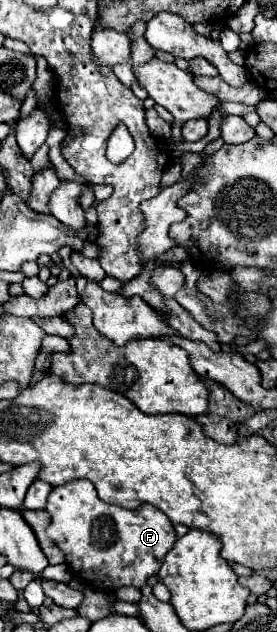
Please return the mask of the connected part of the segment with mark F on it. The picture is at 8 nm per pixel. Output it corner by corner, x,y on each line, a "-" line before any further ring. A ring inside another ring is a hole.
72,480
52,488
46,510
52,518
46,534
66,554
66,564
74,576
98,590
116,590
122,586
142,588
160,570
164,556
178,538
168,516
154,506
142,504
138,510
126,510
102,502
90,480

